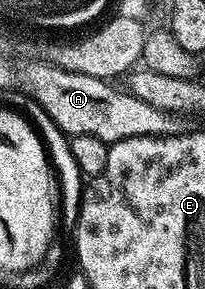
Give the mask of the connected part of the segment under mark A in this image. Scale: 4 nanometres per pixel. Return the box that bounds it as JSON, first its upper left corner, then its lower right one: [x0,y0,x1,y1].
[19,61,186,145]

